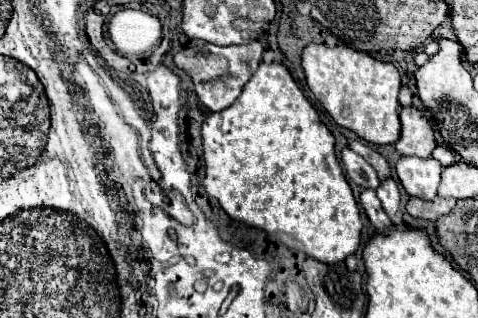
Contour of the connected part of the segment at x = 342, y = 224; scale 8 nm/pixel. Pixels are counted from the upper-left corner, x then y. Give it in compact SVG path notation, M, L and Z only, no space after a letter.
M261 62L261 66L257 68L257 72L253 74L253 78L245 84L241 96L229 106L225 108L223 112L213 112L205 122L203 122L203 128L201 128L201 134L203 134L203 158L205 158L205 168L207 168L207 174L205 174L205 180L203 180L203 186L205 186L205 192L215 198L221 208L233 218L233 220L239 220L239 222L245 222L247 226L255 226L255 228L261 228L265 230L269 236L273 236L275 240L279 240L281 244L285 244L287 248L291 250L299 250L299 252L305 252L307 256L319 260L319 262L325 262L325 264L335 264L335 262L343 262L347 256L355 254L357 248L359 248L359 238L361 238L361 220L359 220L359 208L357 208L357 202L353 198L353 192L343 176L343 170L335 158L335 138L333 134L327 130L327 126L321 122L317 110L311 106L311 102L305 98L305 94L301 92L301 88L295 84L293 76L289 74L289 70L283 66L283 64L277 64L277 62Z

